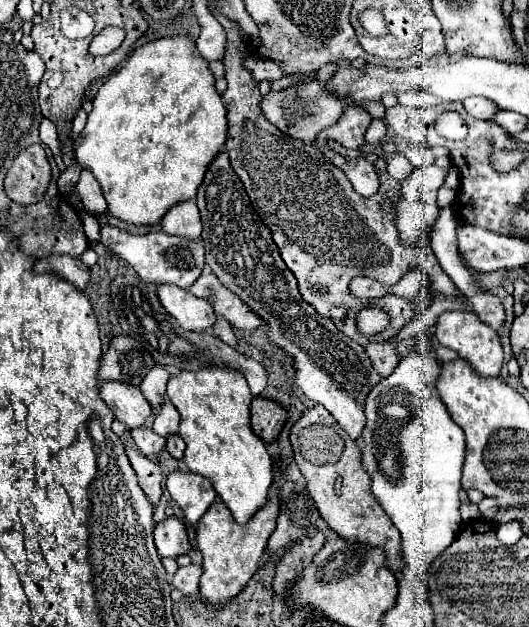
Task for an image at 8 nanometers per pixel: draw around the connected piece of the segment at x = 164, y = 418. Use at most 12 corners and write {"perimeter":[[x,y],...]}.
{"perimeter":[[166,400],[152,428],[166,438],[178,434],[180,414]]}

